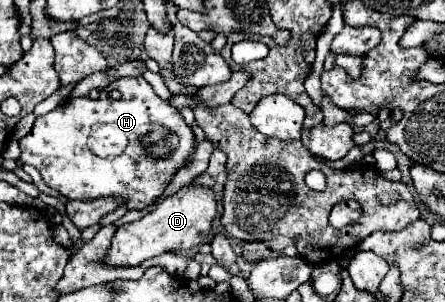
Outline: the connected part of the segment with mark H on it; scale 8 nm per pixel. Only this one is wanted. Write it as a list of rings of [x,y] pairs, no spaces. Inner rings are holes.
[[[140,75],[140,77],[122,77],[114,81],[100,93],[100,99],[88,99],[88,97],[78,97],[78,99],[66,99],[60,103],[54,111],[36,117],[32,131],[20,139],[20,161],[36,167],[44,179],[44,183],[68,199],[96,199],[96,197],[106,197],[106,195],[120,195],[128,201],[128,209],[144,209],[150,205],[162,191],[166,189],[166,183],[170,181],[170,175],[176,173],[186,157],[192,151],[194,145],[194,133],[182,119],[178,111],[174,111],[168,101],[162,101],[152,86]],[[110,90],[120,91],[120,99],[110,99],[107,94]],[[152,123],[166,127],[168,131],[174,131],[180,137],[178,149],[174,149],[168,157],[152,157],[146,153],[142,145],[142,137],[150,133]]]

